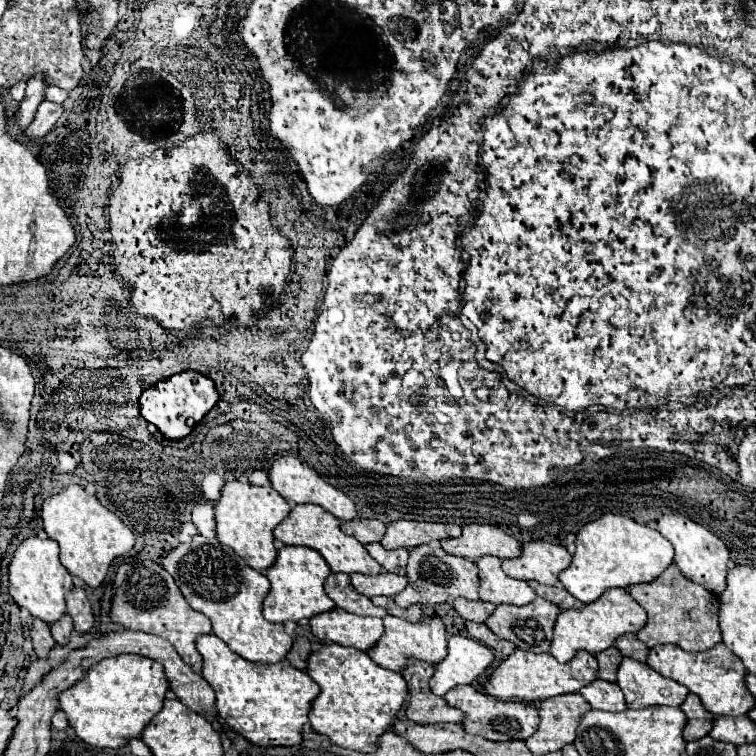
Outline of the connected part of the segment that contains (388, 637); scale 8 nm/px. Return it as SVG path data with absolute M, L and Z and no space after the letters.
M385 616L383 624L385 624L385 634L367 652L369 658L373 662L377 662L379 666L393 670L393 672L403 672L413 660L423 660L427 664L437 666L447 656L447 634L445 634L445 626L439 616L431 616L431 622L425 618L417 624L411 624L411 622L395 618L395 616Z

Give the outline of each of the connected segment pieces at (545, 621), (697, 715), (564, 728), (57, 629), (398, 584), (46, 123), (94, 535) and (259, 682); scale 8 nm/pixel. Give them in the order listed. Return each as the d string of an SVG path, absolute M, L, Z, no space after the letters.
M535 598L535 602L527 604L527 606L497 606L493 616L485 622L497 636L501 636L503 640L511 640L517 648L521 650L529 650L529 652L549 652L551 640L553 640L553 624L559 616L559 608L555 604L551 604L549 600L543 598Z
M689 694L681 706L681 710L687 714L689 722L685 726L685 740L687 742L693 742L693 740L699 740L703 736L707 736L713 728L713 722L715 722L715 716L711 712L707 712L701 704L701 700L695 696L695 694Z
M565 694L541 702L541 724L535 736L527 740L529 750L533 754L549 754L561 750L565 744L573 744L577 736L577 724L589 710L591 706L581 694Z
M67 614L59 622L51 624L51 634L59 646L65 646L69 642L71 632L73 632L73 620Z
M383 572L379 576L353 574L351 584L359 594L363 594L367 598L373 598L373 596L389 596L389 598L393 598L393 596L397 596L397 592L405 590L407 576L389 574L389 572Z
M45 100L39 106L31 126L25 128L25 136L27 138L41 138L41 136L45 136L55 126L55 122L61 118L61 114L63 114L63 106L61 104Z
M71 484L67 486L63 492L55 494L55 496L49 496L45 502L43 502L43 508L41 508L41 518L43 518L43 530L47 532L49 538L53 538L59 546L61 546L61 564L77 578L81 578L87 586L91 588L97 588L103 584L107 572L109 572L109 566L113 564L115 558L119 556L125 556L131 552L131 548L135 546L135 536L133 532L113 514L109 512L105 506L99 504L99 500L95 496L89 496L81 486L77 484Z
M215 634L199 636L197 650L203 656L203 678L217 696L217 714L225 718L239 736L261 748L301 744L301 734L309 724L307 714L311 702L319 696L319 686L307 672L293 668L287 660L279 664L253 664L229 650Z

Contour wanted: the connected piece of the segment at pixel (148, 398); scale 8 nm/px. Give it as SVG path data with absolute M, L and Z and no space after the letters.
M187 370L181 374L175 374L167 380L161 380L159 384L147 388L141 394L141 416L151 422L153 426L157 426L157 430L169 438L169 440L183 440L185 436L191 434L193 426L197 422L201 422L205 418L205 414L217 404L219 394L215 390L213 380L209 380L207 376Z

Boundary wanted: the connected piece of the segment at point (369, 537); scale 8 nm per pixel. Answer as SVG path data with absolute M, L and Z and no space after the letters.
M355 518L355 520L343 522L341 528L349 536L357 538L363 546L373 544L373 542L381 542L381 538L385 536L385 524L379 522L379 520L361 520L361 518Z

